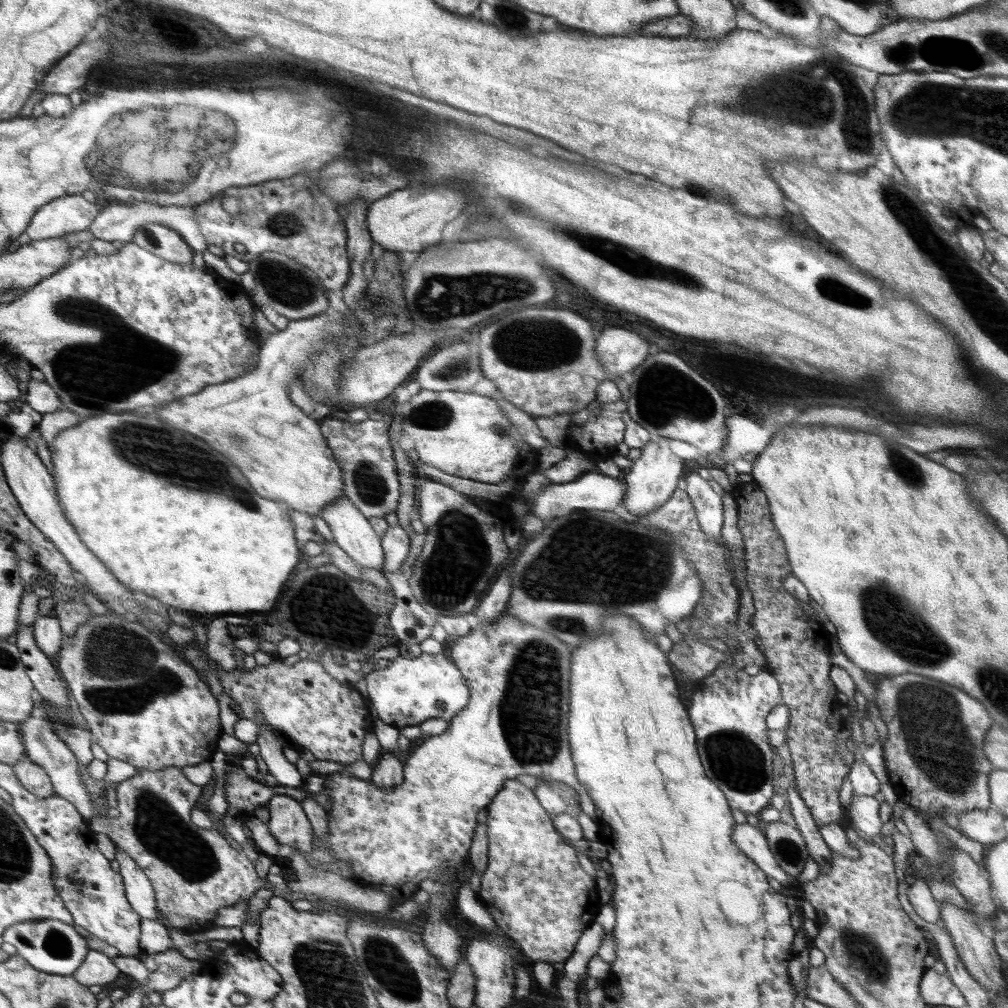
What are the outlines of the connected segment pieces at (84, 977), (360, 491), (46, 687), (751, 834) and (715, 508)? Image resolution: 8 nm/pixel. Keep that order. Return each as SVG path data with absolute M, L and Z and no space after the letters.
M89 949L88 957L82 962L81 969L72 976L84 986L106 985L114 982L121 972L104 953Z
M324 420L322 430L325 438L330 438L330 450L338 454L338 466L346 470L346 498L350 499L368 518L386 516L396 511L400 497L400 475L396 474L396 464L392 456L391 438L388 438L388 424L383 421L364 420L350 424L344 420Z
M28 625L28 627L22 627L22 630L18 631L17 635L17 649L21 654L22 664L26 667L26 674L28 678L32 681L35 690L45 698L46 702L51 704L52 710L63 710L65 706L69 706L67 687L60 676L57 668L52 665L50 661L51 657L46 656L35 644L34 640L33 625Z
M737 824L733 828L732 839L734 844L748 856L752 858L760 870L764 870L772 879L778 880L781 885L788 886L790 882L790 874L786 874L772 855L770 848L766 842L764 834L760 832L759 827L750 826L750 824Z
M696 472L686 477L686 493L693 504L700 528L708 535L720 540L723 527L723 498L712 488L708 480Z

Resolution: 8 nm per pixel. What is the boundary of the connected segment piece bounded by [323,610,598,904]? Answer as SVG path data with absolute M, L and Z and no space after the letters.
M507 611L501 612L496 622L481 626L478 624L472 628L470 634L456 638L453 646L446 649L452 662L460 669L462 676L468 683L470 689L469 703L454 716L449 722L448 728L436 737L427 737L413 752L408 754L407 761L403 763L403 781L392 790L378 789L371 779L364 780L356 778L351 772L341 770L325 776L323 786L330 792L330 810L328 812L328 836L326 845L330 846L330 853L336 861L344 861L352 866L353 876L350 879L360 887L374 888L376 891L384 892L397 904L402 904L413 897L414 893L420 889L422 880L437 880L443 870L458 870L464 864L464 856L468 856L470 842L473 842L476 833L476 814L478 808L488 806L494 796L499 793L505 780L516 779L523 775L538 776L540 780L549 782L558 781L566 783L577 790L580 798L581 810L591 818L597 819L596 807L590 796L586 794L584 787L578 782L576 775L576 763L571 757L569 747L569 678L570 661L574 647L561 639L547 634L536 626L522 622L513 614Z

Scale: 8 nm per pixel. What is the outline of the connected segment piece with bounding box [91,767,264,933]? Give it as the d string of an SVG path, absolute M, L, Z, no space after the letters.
M167 767L166 769L160 770L146 770L146 769L137 769L137 773L122 782L117 784L112 796L113 809L118 810L120 815L115 818L99 816L98 818L91 819L91 826L94 831L98 833L105 834L112 840L115 844L116 849L120 850L120 852L126 852L126 856L132 858L132 861L136 862L136 865L139 868L142 868L144 874L148 877L152 884L152 889L154 889L155 898L157 900L157 908L159 909L159 914L164 916L170 924L178 930L184 930L186 932L196 933L207 930L208 928L212 928L212 922L216 913L221 908L231 907L232 905L236 905L240 902L249 901L254 894L260 890L264 889L264 880L260 880L258 876L256 876L256 870L254 870L254 864L246 858L246 856L242 856L238 850L234 850L222 836L220 836L220 831L216 828L210 828L210 831L206 830L206 828L196 827L192 822L192 812L193 807L199 804L200 797L203 794L203 786L195 785L193 782L190 782L190 779L186 778L186 775L181 771L180 767Z

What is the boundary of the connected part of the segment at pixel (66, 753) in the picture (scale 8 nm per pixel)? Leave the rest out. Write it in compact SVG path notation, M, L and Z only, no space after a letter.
M36 703L31 715L25 721L18 723L18 726L21 727L26 756L47 772L53 784L55 794L69 799L71 803L75 803L82 815L92 816L92 799L88 791L88 786L85 786L85 781L81 778L80 765L77 757L69 749L69 745L62 742L62 739L57 735L57 731L51 725L45 706Z

